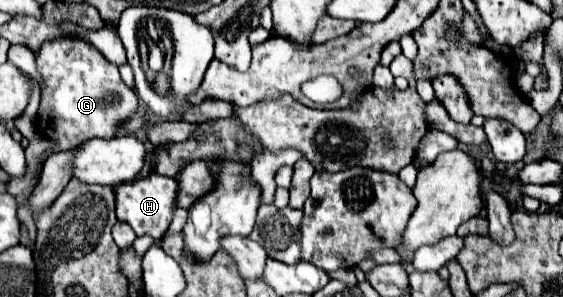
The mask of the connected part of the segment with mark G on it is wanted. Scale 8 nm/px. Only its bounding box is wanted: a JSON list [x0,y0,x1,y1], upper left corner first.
[35,37,139,179]

